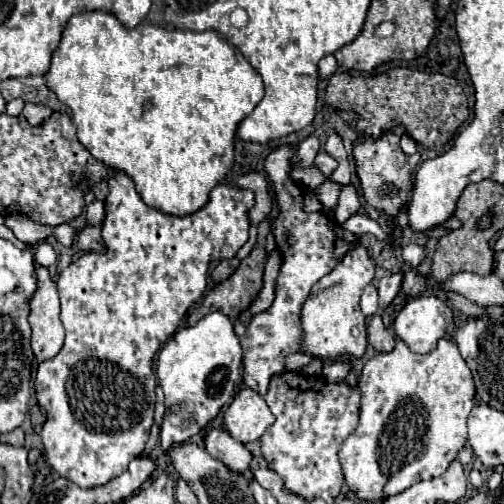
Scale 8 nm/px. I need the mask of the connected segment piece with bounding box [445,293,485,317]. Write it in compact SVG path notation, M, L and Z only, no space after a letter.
M445 293L445 295L449 299L449 303L453 305L453 309L459 311L459 313L463 313L463 315L467 315L467 317L479 317L479 315L485 313L483 307L473 305L473 301L469 301L469 299L465 299L465 297L457 295L457 293Z

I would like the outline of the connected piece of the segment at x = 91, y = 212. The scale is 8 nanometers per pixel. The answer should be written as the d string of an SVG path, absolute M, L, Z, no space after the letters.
M95 200L86 206L87 225L99 226L105 217L105 204L103 201Z

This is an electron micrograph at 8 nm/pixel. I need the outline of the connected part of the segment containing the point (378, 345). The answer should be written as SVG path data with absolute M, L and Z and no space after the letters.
M375 315L371 317L369 325L367 325L367 335L369 335L369 345L377 351L377 353L389 353L395 345L395 337L389 333L389 329L383 325L381 317Z

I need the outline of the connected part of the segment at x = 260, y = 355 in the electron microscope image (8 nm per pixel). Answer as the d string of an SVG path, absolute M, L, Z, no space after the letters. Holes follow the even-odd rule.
M279 147L265 159L265 171L271 177L277 193L277 203L281 207L277 219L273 221L273 233L277 239L279 253L283 257L281 271L277 277L275 287L275 301L273 305L255 315L241 337L243 347L243 381L247 387L255 389L259 395L269 391L269 383L273 375L281 375L285 371L285 355L299 351L301 345L301 321L299 321L299 307L303 307L305 299L311 293L311 287L331 273L339 263L339 257L345 255L359 243L359 237L345 229L337 229L335 221L329 219L325 213L305 213L301 211L303 205L303 185L289 179L289 159L293 155L293 147ZM335 227L335 231L331 229Z

